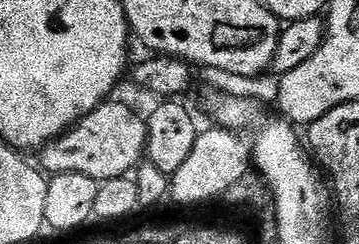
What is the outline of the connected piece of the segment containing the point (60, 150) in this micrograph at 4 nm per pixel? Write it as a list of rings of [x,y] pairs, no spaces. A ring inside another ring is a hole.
[[[113,102],[100,103],[74,127],[40,148],[40,166],[50,176],[59,173],[83,173],[83,177],[98,181],[124,179],[142,162],[147,141],[146,120],[142,116],[140,119],[127,104]]]

